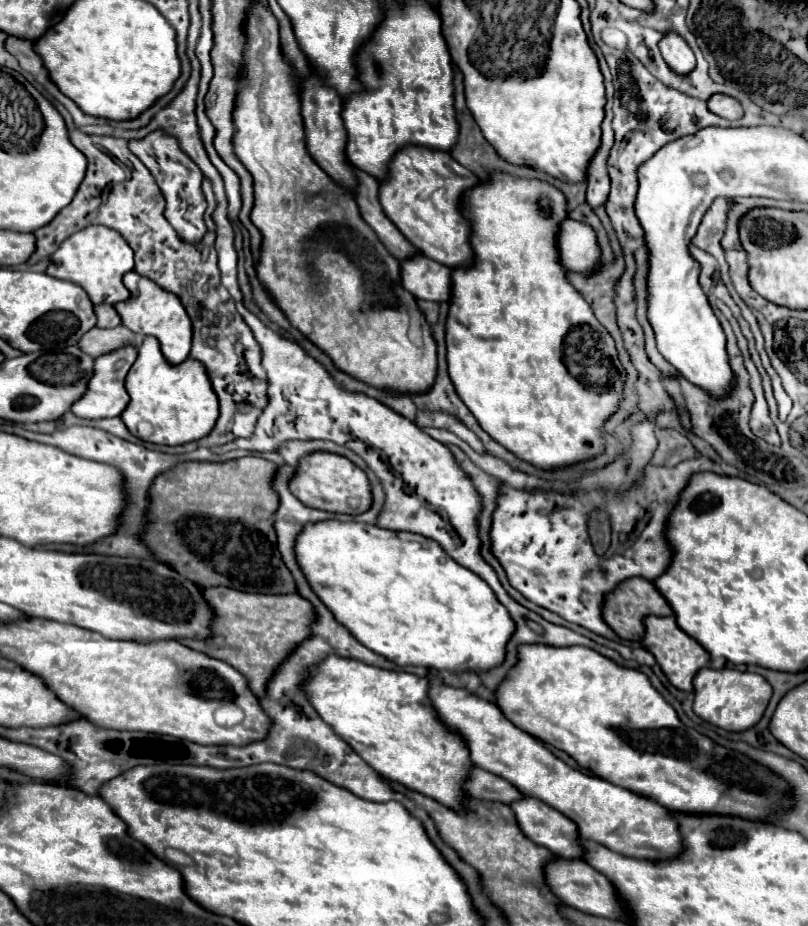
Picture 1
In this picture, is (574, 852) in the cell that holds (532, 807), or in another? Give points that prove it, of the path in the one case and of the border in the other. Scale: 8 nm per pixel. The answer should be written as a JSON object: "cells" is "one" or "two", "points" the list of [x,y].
{"cells":"one","points":[[555,822],[572,840]]}

